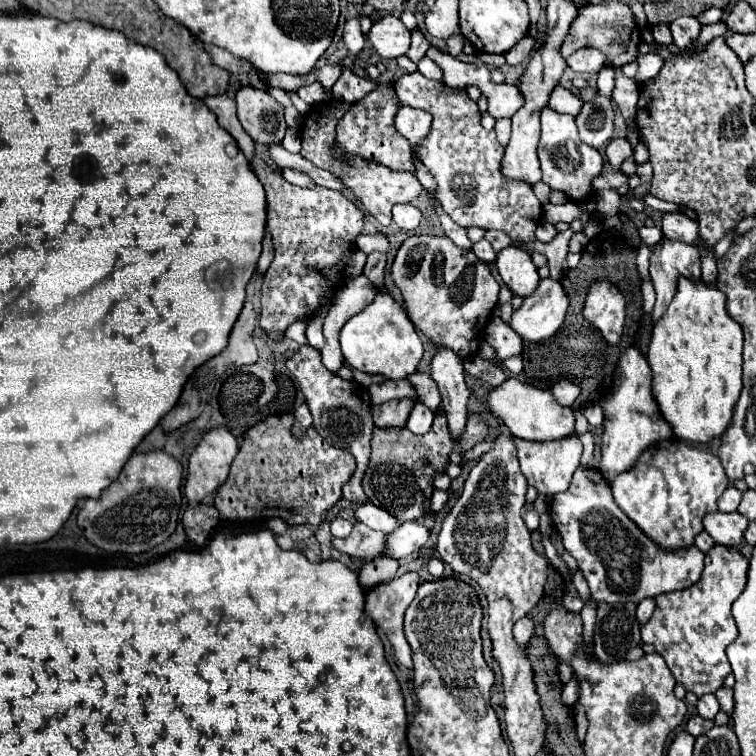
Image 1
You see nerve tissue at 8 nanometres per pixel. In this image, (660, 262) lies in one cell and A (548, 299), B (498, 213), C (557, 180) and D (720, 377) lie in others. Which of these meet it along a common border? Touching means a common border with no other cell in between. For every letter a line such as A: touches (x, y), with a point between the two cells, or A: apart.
A: apart
B: apart
C: apart
D: touches (675, 293)

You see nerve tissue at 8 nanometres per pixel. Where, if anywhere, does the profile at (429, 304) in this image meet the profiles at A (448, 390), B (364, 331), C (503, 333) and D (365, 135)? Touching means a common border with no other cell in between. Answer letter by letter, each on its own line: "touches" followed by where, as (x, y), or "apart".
A: touches (452, 351)
B: touches (412, 322)
C: touches (486, 326)
D: apart

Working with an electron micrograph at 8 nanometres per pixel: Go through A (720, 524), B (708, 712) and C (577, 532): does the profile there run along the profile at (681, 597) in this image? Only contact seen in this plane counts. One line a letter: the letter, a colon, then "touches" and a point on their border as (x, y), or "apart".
A: touches (726, 546)
B: touches (706, 694)
C: touches (687, 587)

